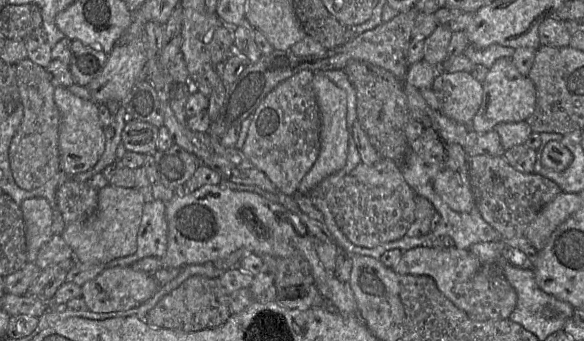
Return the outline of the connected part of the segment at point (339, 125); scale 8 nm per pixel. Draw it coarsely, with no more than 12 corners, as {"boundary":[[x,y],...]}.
{"boundary":[[322,74],[313,88],[321,117],[316,162],[298,187],[308,193],[345,166],[346,92]]}

